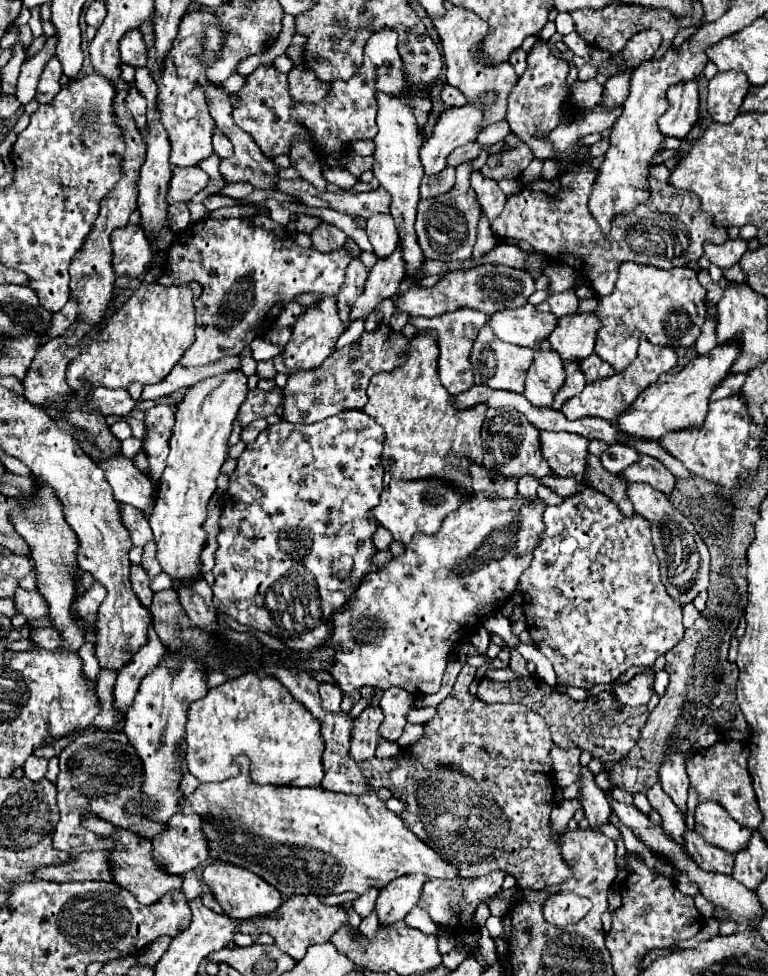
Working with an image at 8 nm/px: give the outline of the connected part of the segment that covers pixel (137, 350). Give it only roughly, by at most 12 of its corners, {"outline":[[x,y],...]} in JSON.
{"outline":[[195,283],[135,289],[71,391],[159,383],[195,343]]}

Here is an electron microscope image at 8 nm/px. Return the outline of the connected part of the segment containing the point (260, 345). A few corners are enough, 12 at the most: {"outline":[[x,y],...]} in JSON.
{"outline":[[267,337],[253,341],[255,361],[281,355],[281,347],[273,347]]}

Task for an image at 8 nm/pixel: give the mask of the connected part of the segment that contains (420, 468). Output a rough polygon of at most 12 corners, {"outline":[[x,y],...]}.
{"outline":[[437,331],[373,375],[363,407],[393,479],[465,483],[487,405],[457,409]]}

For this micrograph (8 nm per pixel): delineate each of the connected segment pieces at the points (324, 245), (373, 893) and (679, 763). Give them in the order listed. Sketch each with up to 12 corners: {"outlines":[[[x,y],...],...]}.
{"outlines":[[[321,223],[311,233],[313,249],[321,253],[341,249],[347,235]],[[369,889],[357,901],[353,909],[365,919],[375,907],[377,889]],[[669,755],[661,787],[687,815],[685,755]]]}

